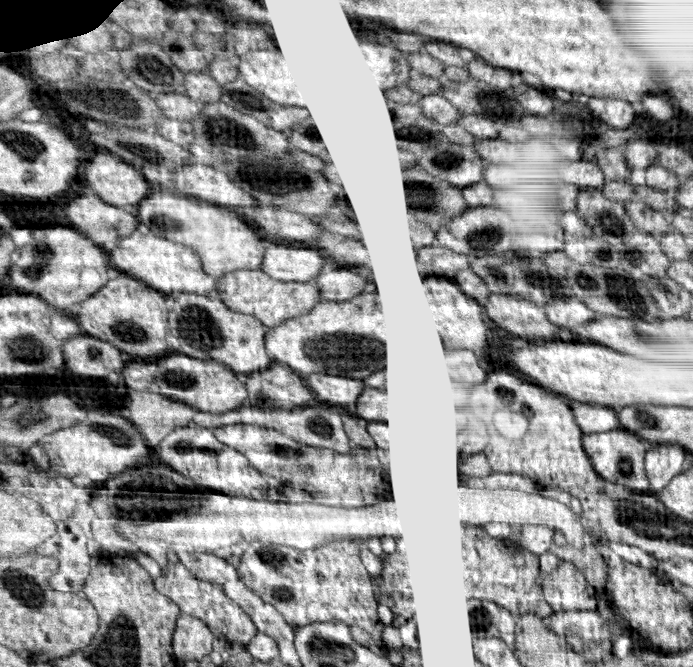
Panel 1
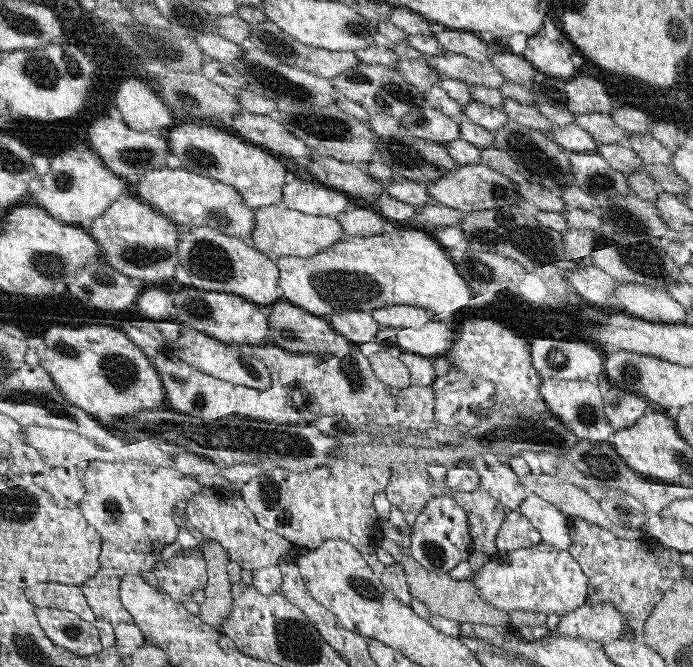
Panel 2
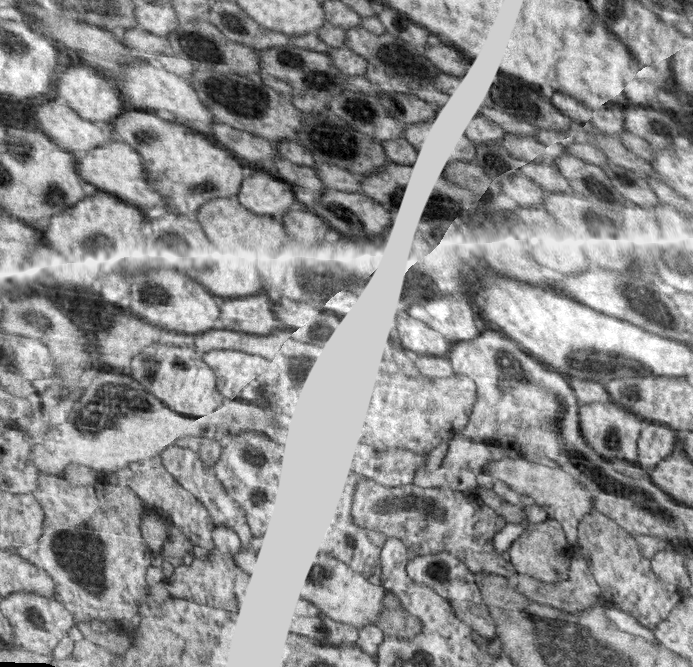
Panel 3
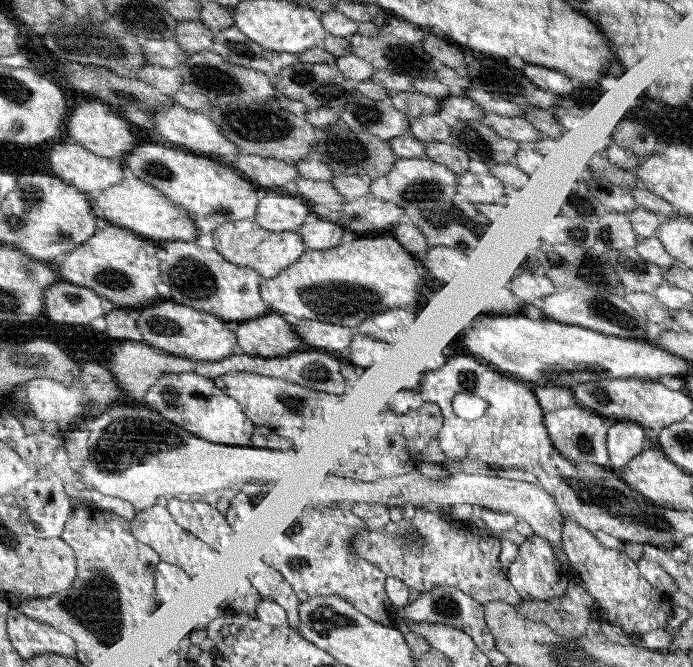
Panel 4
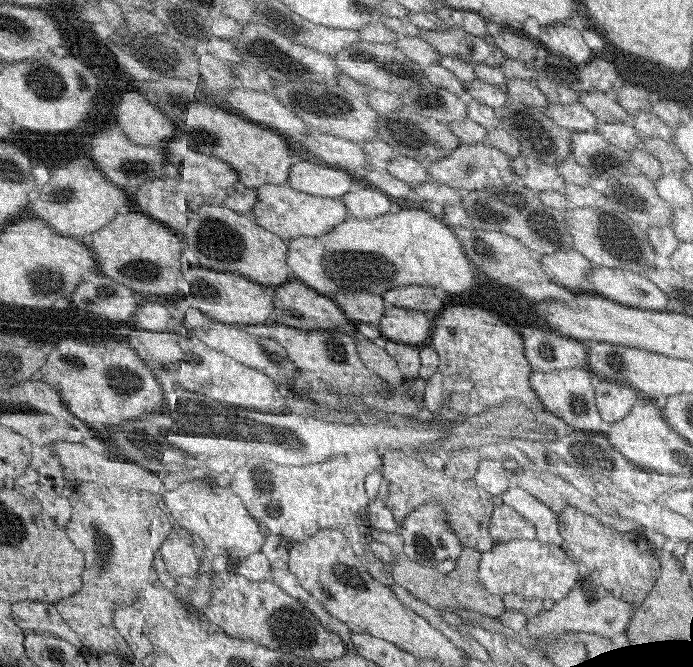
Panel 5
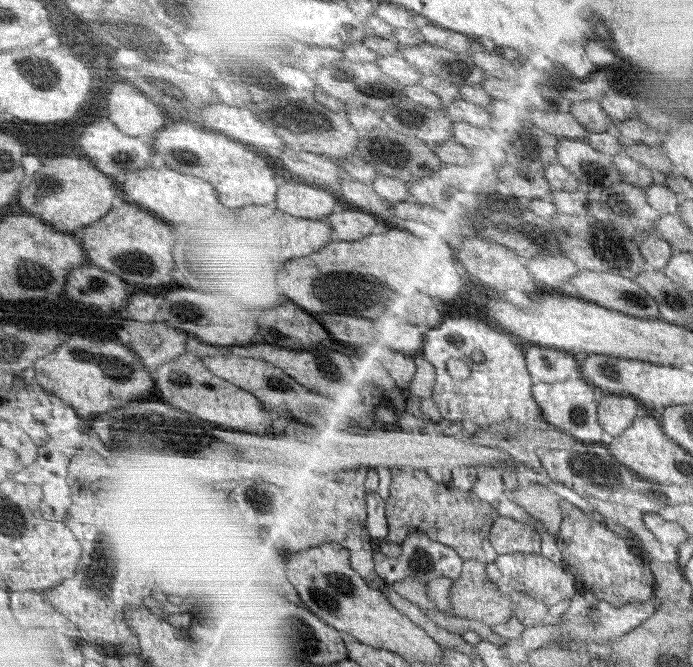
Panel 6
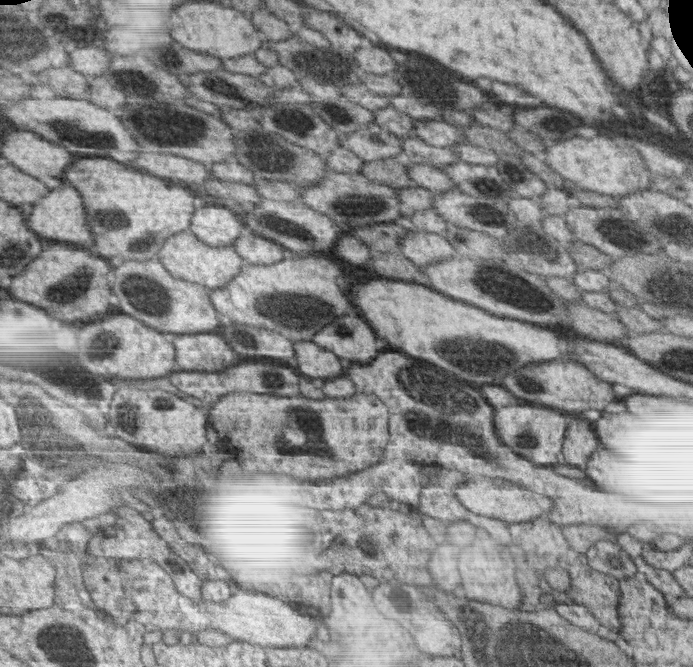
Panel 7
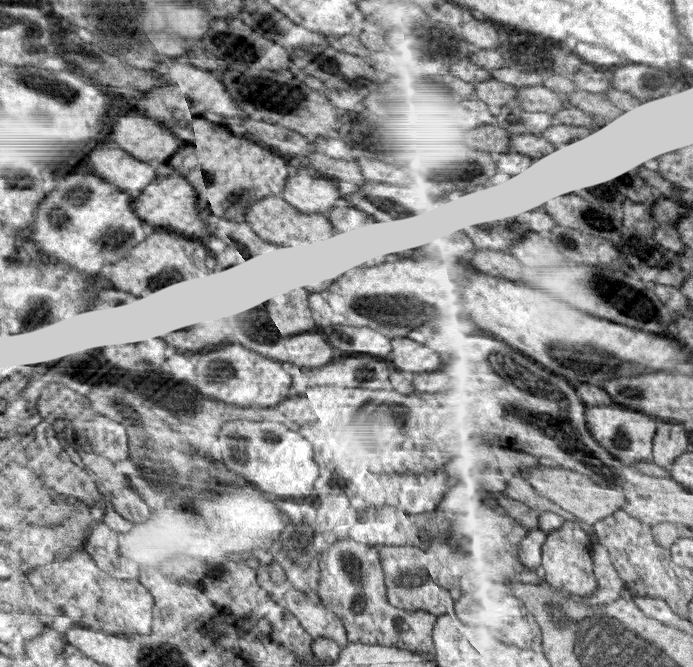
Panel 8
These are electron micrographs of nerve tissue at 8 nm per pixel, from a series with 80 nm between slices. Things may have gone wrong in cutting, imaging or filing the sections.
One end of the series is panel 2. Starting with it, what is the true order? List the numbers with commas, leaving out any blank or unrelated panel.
2, 5, 6, 1, 4, 3, 8, 7

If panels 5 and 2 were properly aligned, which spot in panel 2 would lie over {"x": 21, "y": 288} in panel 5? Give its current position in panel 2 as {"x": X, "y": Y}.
{"x": 11, "y": 277}

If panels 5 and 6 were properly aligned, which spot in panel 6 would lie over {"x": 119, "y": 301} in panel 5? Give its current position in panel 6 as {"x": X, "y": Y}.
{"x": 118, "y": 292}

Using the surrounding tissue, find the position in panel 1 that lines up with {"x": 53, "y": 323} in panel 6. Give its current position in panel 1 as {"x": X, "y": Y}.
{"x": 62, "y": 394}

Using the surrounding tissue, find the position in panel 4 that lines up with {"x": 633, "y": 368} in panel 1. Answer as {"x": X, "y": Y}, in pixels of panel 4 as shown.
{"x": 599, "y": 343}

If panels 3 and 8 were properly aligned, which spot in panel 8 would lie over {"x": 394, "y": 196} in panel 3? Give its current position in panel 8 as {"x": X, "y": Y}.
{"x": 447, "y": 172}

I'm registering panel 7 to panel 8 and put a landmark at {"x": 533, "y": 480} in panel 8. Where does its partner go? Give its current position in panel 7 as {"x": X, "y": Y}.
{"x": 448, "y": 489}

